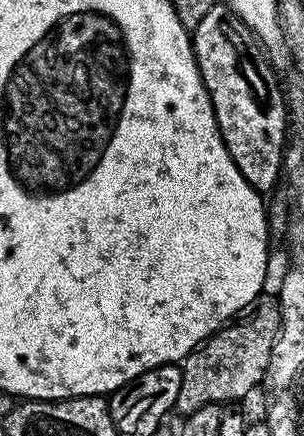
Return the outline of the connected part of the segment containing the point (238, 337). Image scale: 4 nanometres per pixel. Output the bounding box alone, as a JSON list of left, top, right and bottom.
[174,295,281,417]

